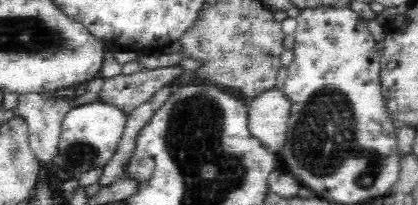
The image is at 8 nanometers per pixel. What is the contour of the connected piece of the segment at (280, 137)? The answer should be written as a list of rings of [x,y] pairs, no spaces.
[[[282,90],[262,94],[247,105],[248,131],[271,152],[278,152],[287,142],[290,103]]]

